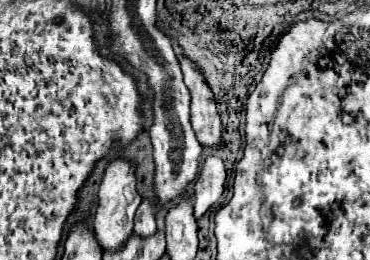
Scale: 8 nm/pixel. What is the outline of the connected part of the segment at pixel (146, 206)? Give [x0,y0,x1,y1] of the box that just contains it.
[133,200,157,238]

